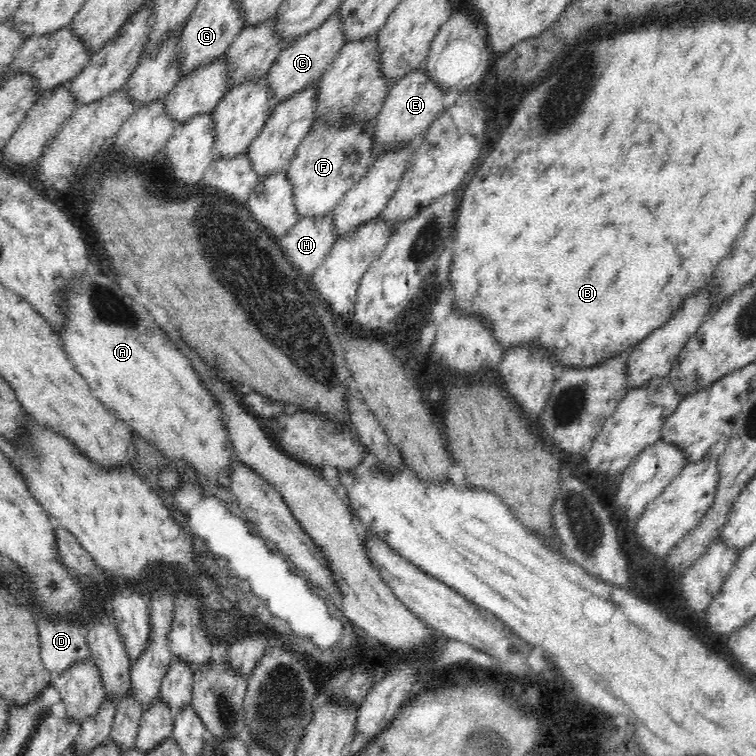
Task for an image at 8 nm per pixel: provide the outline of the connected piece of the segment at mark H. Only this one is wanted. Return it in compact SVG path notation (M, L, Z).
M333 213L326 216L304 216L276 242L289 262L303 275L310 275L328 256L337 240Z

